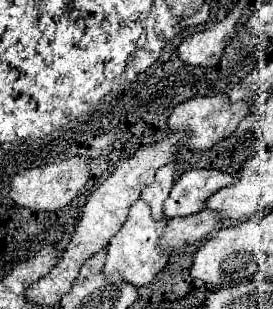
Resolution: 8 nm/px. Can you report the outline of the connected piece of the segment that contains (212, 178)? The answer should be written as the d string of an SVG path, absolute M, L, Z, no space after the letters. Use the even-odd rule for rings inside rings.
M193 168L181 174L177 184L173 186L169 198L163 204L163 212L167 218L191 216L205 208L205 202L221 188L233 184L237 174L225 174L221 170L201 170Z

